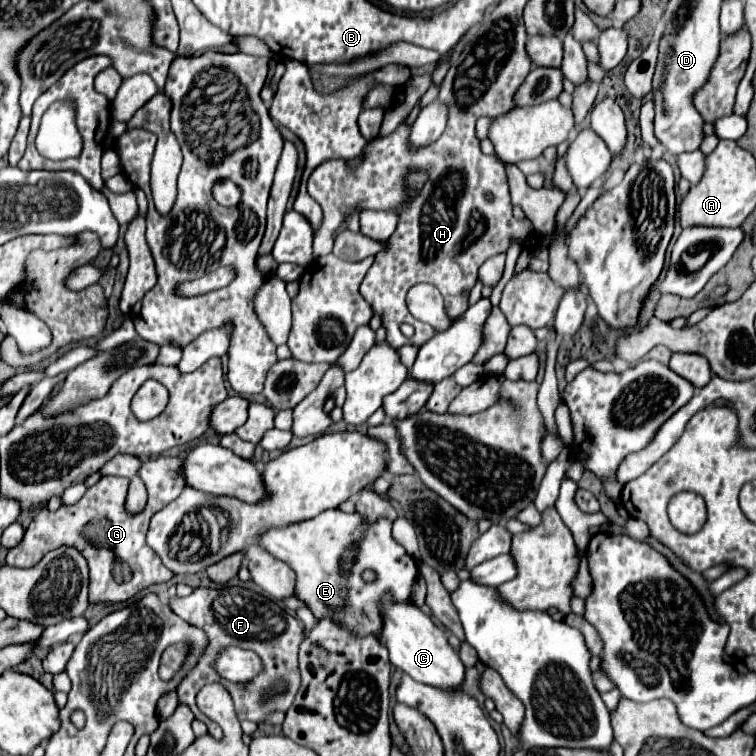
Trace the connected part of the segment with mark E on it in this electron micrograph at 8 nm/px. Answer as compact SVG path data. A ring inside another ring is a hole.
M335 508L319 514L313 520L291 524L287 528L269 530L257 542L275 558L289 562L289 566L297 574L293 596L313 612L315 620L333 618L333 614L337 614L337 622L341 624L341 628L349 630L351 634L359 638L381 638L383 594L391 592L391 600L397 604L409 602L411 586L419 574L413 556L405 556L405 548L391 536L391 526L393 522L387 518L377 518L375 522L369 522L359 512L345 514L339 508ZM349 546L355 546L357 556L351 566L351 572L345 576L345 572L341 572L341 552L345 552L345 548ZM365 568L377 572L377 580L373 584L365 584L361 580Z

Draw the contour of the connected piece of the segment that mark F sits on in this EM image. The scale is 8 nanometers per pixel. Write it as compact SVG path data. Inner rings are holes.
M227 586L225 588L197 588L187 598L171 598L169 606L179 618L183 618L185 622L207 632L209 648L205 650L203 660L197 664L197 672L191 672L181 682L181 686L177 688L177 698L181 704L187 704L193 710L197 720L207 724L209 732L215 738L221 738L221 734L223 734L219 730L219 724L213 722L211 718L207 718L195 704L195 696L205 684L218 682L223 684L225 688L229 688L239 720L251 720L255 724L261 724L261 722L265 722L263 708L269 708L269 706L277 708L277 712L287 712L287 708L293 704L297 690L301 686L301 676L299 676L299 666L297 666L297 650L303 642L303 626L295 616L285 612L279 606L279 602L269 600L257 592L251 592L251 590L245 590L239 586L233 586L233 588L227 588ZM227 646L241 646L241 648L247 648L247 650L253 650L259 654L259 658L263 662L263 670L255 676L255 680L251 680L247 684L233 684L215 672L213 666L215 666L217 654L219 654L219 650L223 650ZM281 678L287 680L285 692L271 697L272 699L264 700L267 698L264 697L265 690L271 688L273 680L281 680Z

